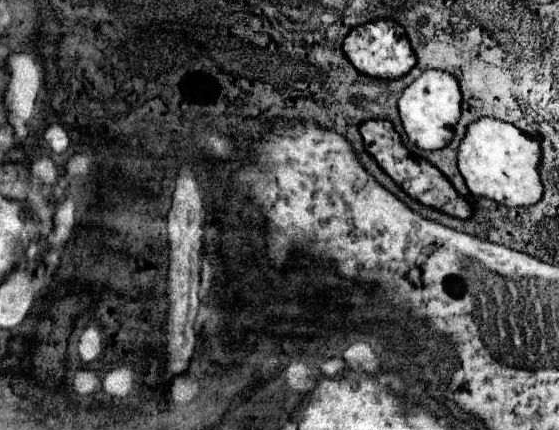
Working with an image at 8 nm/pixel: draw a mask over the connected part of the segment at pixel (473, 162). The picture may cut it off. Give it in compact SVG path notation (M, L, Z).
M481 117L473 121L467 127L467 133L457 153L457 167L469 191L473 195L493 199L507 207L533 205L539 201L543 193L543 185L539 181L537 171L539 161L541 161L539 141L519 131L515 125L493 117Z

